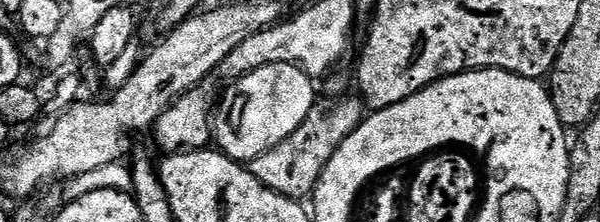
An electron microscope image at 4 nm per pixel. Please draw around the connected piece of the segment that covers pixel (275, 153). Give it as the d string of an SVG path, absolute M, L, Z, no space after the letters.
M337 97L332 101L325 101L329 103L318 102L307 113L303 125L299 125L299 129L295 129L295 133L291 133L286 139L279 141L279 145L275 145L267 153L248 160L249 172L259 181L263 181L263 185L267 185L267 189L271 189L283 197L298 201L308 200L314 189L317 188L319 177L323 173L327 161L331 161L335 149L339 145L343 145L347 136L365 120L367 114L365 104L361 102L360 98L349 98Z

